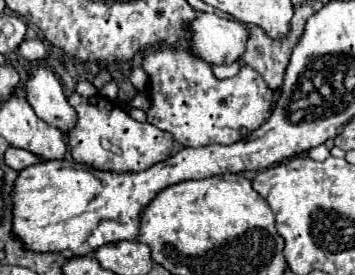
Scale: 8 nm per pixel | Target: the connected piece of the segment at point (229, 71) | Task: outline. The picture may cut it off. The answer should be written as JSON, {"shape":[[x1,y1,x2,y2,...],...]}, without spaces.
{"shape":[[233,62,229,66,213,66,213,74,217,78,233,78,239,72,239,62]]}

